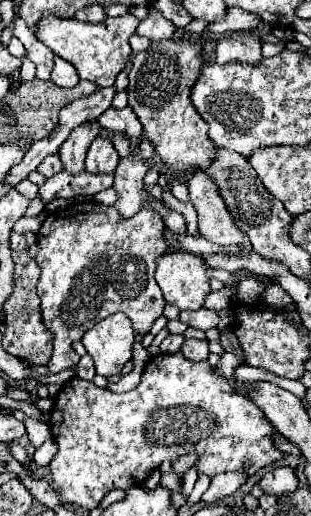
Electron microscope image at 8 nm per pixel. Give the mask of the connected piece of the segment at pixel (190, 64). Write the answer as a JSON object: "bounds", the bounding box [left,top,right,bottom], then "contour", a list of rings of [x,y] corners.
{"bounds":[128,34,216,174],"contour":[[[192,34],[188,40],[184,38],[168,38],[160,42],[152,42],[148,50],[134,54],[132,58],[132,68],[128,72],[128,104],[138,116],[138,120],[144,126],[144,134],[154,142],[156,154],[162,158],[166,166],[170,166],[174,172],[184,174],[188,170],[194,170],[196,166],[206,170],[210,162],[216,158],[216,144],[208,138],[208,124],[202,120],[194,104],[190,102],[190,90],[194,82],[198,80],[198,74],[202,72],[204,66],[204,46],[200,42],[198,34]]]}

